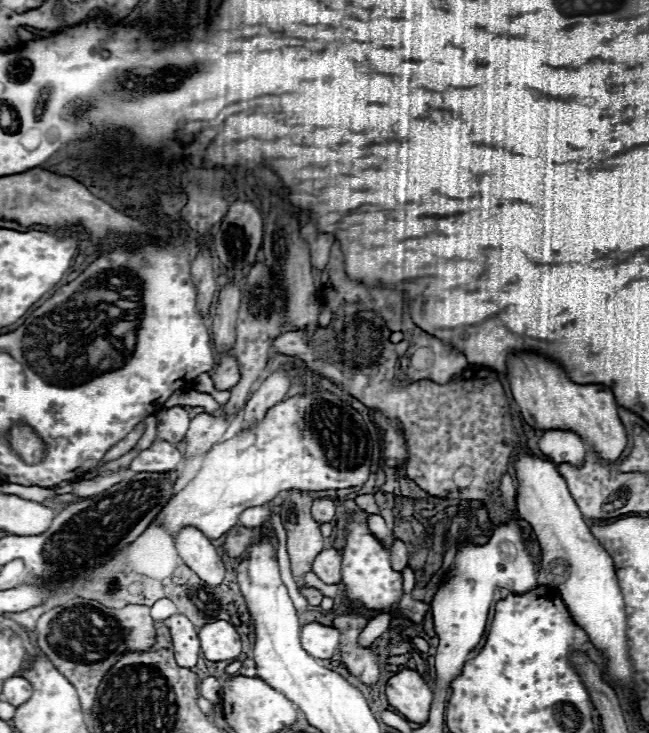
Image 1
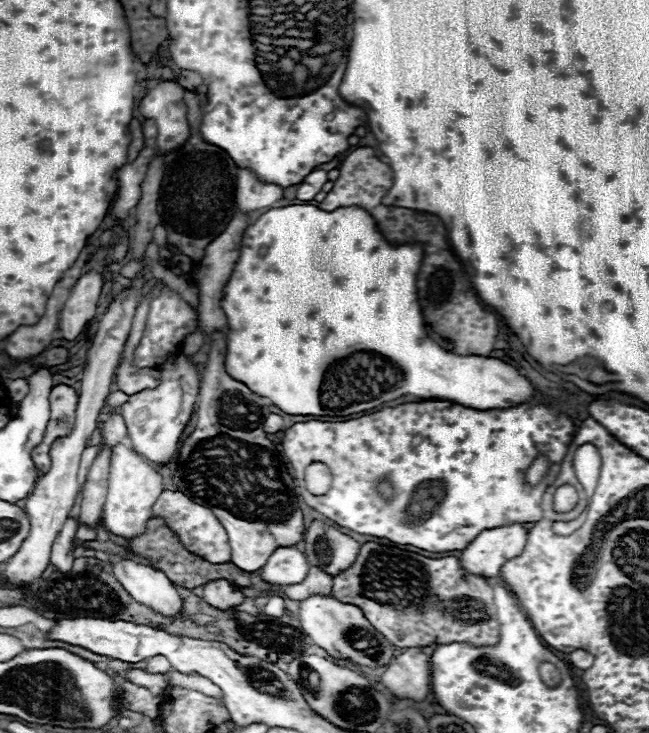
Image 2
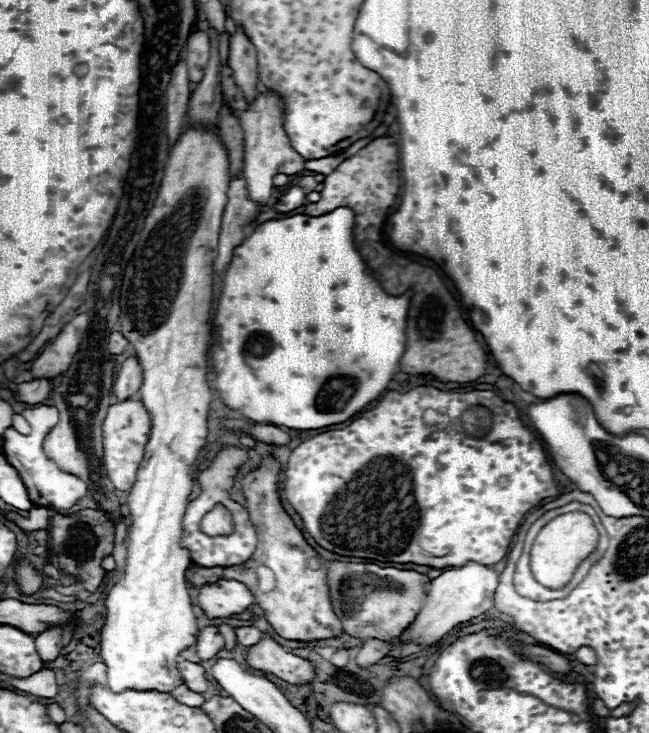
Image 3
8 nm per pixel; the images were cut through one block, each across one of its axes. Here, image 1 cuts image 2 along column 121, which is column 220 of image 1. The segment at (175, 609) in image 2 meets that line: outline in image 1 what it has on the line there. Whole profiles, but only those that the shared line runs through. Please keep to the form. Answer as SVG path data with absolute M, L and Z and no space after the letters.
M184 526L176 534L176 550L180 558L208 584L218 586L224 580L224 564L218 550L204 536L204 532L194 526Z

